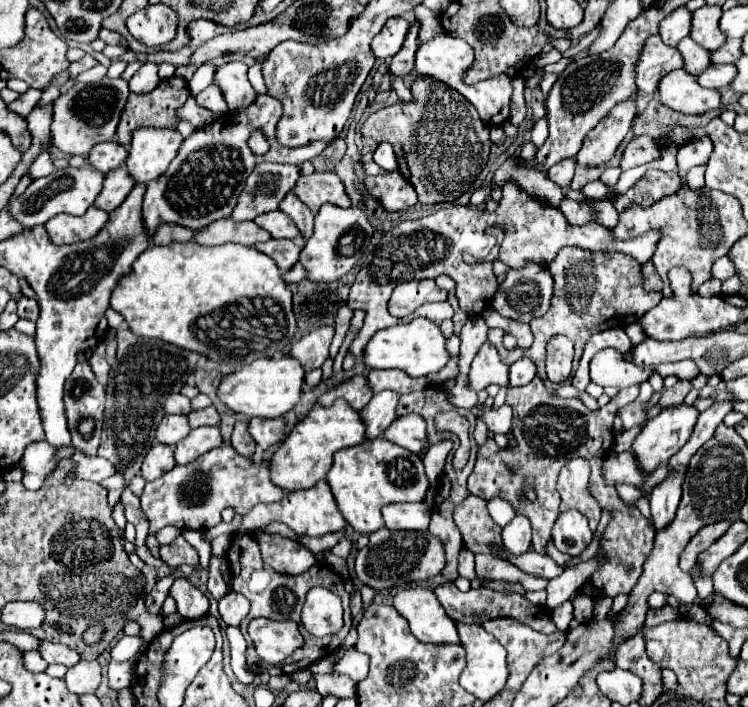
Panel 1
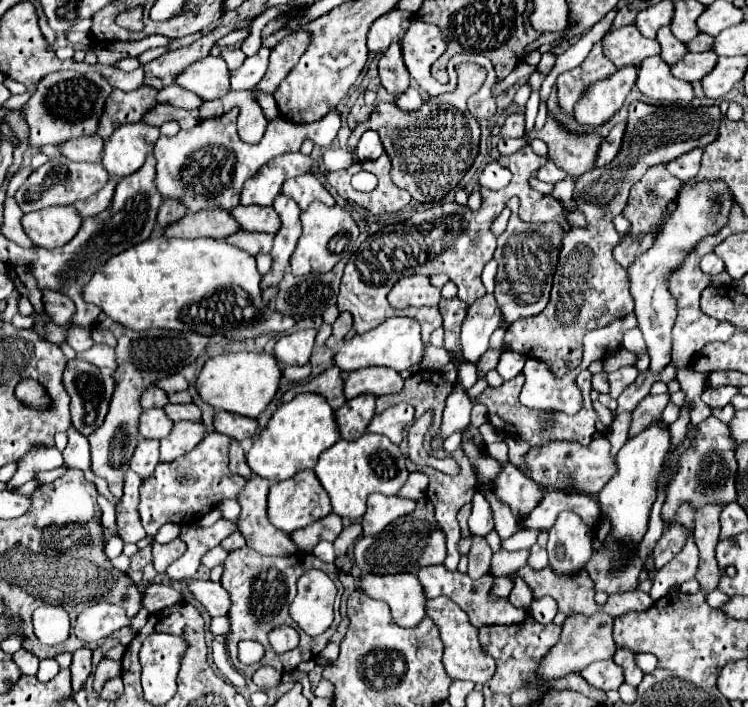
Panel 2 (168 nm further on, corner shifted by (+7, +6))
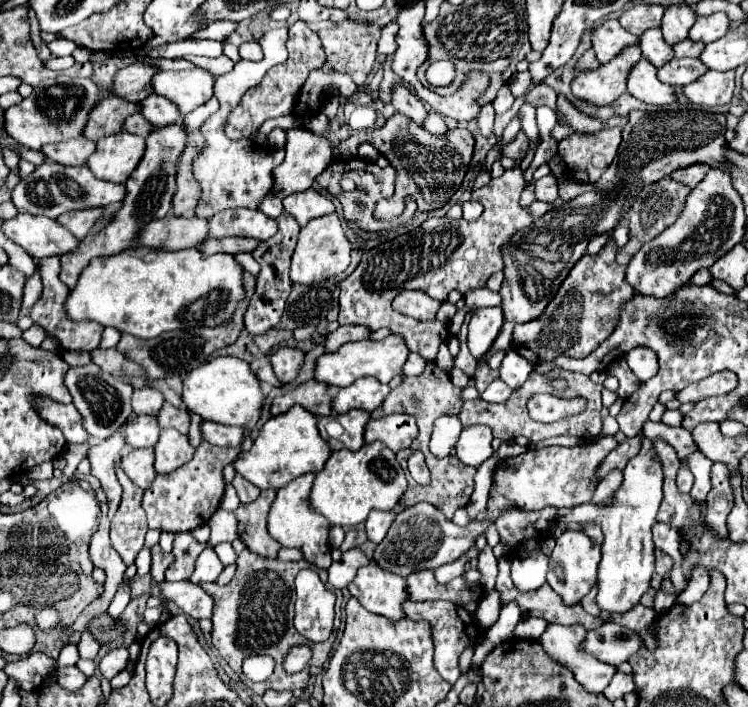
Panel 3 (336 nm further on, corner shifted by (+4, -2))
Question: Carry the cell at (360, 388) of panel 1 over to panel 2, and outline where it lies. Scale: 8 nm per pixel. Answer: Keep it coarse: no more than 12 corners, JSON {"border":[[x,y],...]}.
{"border":[[340,369],[294,385],[282,395],[290,401],[300,391],[322,395],[332,409],[346,403]]}

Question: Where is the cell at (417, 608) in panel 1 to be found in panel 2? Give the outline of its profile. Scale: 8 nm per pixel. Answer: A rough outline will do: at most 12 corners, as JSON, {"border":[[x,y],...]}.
{"border":[[414,573],[360,575],[360,591],[386,601],[400,627],[426,615]]}

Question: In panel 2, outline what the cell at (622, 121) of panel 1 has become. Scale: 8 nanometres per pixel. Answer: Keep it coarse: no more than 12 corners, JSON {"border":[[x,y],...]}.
{"border":[[620,67],[574,105],[578,123],[598,127],[622,107],[638,69]]}

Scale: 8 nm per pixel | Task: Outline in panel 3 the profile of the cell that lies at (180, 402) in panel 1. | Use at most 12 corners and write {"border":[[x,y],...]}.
{"border":[[153,389],[133,393],[135,415],[159,415],[163,395]]}

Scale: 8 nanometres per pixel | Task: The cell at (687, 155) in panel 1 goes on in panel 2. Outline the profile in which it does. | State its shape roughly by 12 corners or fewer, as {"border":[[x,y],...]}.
{"border":[[702,149],[670,161],[666,167],[682,183],[694,181]]}

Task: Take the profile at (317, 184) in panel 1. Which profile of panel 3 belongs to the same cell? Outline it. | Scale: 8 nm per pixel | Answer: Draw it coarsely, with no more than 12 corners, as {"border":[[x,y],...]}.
{"border":[[315,189],[291,193],[285,211],[301,227],[335,211],[331,199]]}

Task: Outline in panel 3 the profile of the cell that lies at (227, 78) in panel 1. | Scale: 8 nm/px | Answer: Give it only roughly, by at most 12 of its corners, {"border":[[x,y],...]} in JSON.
{"border":[[201,67],[159,71],[157,95],[187,115],[215,95]]}

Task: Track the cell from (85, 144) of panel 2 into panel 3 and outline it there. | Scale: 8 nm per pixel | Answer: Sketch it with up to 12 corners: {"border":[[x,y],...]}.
{"border":[[85,137],[45,145],[49,159],[81,167],[95,153]]}

